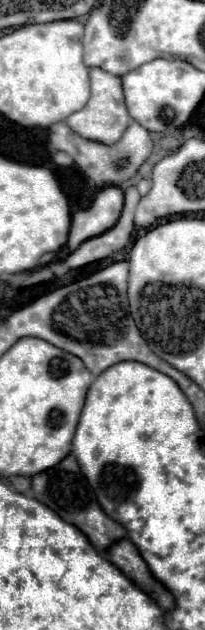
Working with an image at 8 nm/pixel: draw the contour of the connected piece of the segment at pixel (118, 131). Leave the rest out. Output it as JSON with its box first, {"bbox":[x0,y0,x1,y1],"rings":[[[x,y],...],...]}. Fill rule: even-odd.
{"bbox":[67,68,131,144],"rings":[[[91,68],[91,98],[83,110],[67,118],[67,126],[73,132],[77,132],[81,138],[101,142],[101,144],[115,144],[123,136],[129,124],[131,124],[131,116],[127,114],[127,108],[125,108],[121,78],[101,68]]]}

